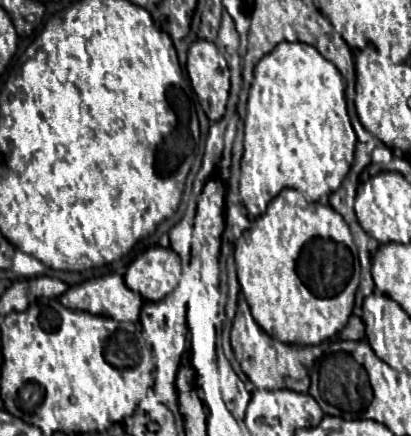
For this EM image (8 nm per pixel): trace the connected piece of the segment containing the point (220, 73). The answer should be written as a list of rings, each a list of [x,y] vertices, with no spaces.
[[[196,40],[186,62],[190,84],[210,122],[218,122],[226,112],[230,94],[230,68],[214,42]]]

